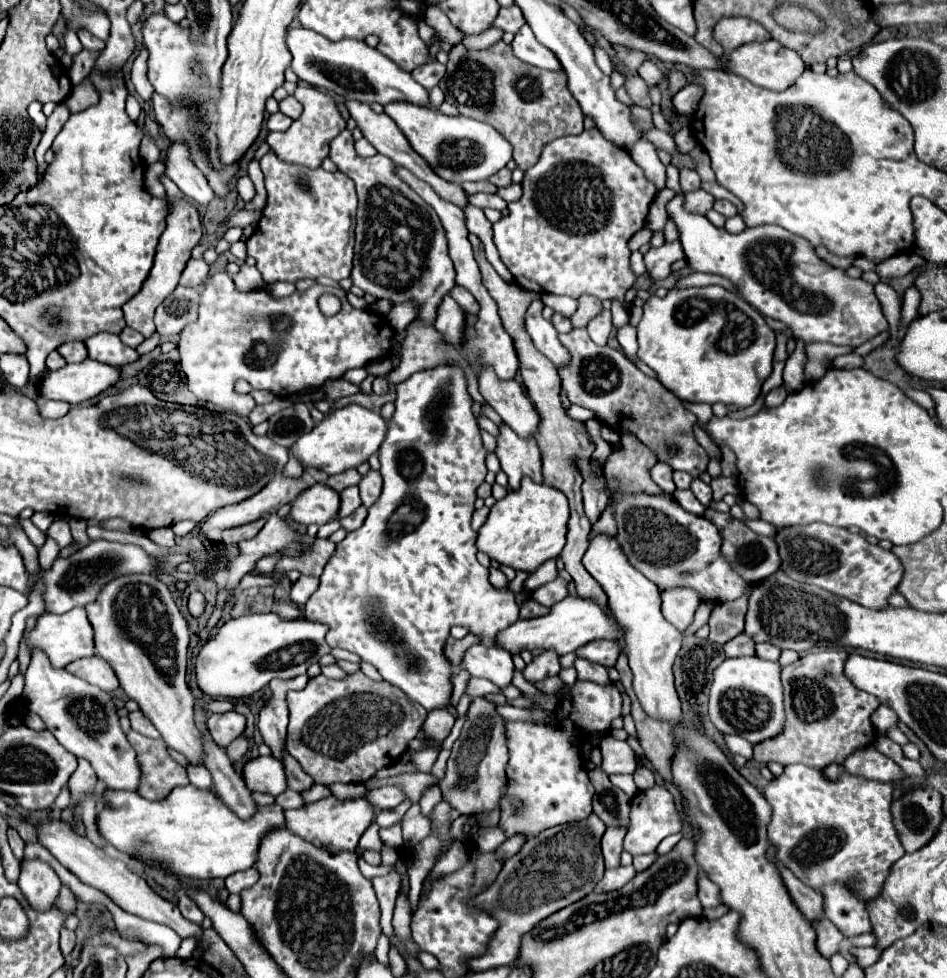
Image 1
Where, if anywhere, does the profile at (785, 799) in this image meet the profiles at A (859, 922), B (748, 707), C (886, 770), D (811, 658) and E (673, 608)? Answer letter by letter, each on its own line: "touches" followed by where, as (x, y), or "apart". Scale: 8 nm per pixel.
A: touches (845, 886)
B: apart
C: touches (870, 779)
D: touches (804, 765)
E: apart

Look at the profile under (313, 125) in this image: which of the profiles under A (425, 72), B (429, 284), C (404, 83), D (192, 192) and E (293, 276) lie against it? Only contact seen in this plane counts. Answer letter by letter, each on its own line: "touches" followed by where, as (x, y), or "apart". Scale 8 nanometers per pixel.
A: apart
B: touches (333, 139)
C: touches (317, 87)
D: apart
E: touches (293, 162)

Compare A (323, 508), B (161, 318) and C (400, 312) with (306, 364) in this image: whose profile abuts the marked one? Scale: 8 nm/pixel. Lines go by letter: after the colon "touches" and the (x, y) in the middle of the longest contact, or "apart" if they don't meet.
A: apart
B: touches (196, 314)
C: touches (390, 325)

